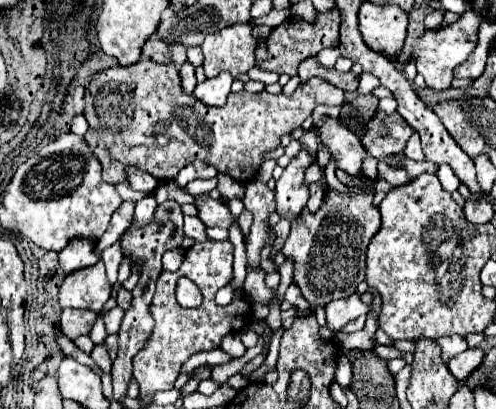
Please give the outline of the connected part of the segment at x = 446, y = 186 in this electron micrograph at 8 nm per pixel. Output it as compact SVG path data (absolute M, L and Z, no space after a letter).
M440 165L438 179L440 179L440 185L442 185L444 191L454 193L458 189L458 179L454 177L454 173L450 173L450 167L448 165Z

